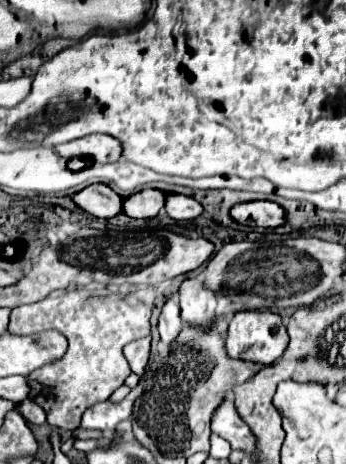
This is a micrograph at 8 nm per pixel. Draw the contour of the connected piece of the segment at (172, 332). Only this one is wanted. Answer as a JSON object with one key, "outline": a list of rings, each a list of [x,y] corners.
{"outline":[[[171,295],[159,315],[160,340],[168,346],[175,342],[181,330],[180,308],[177,295]]]}

